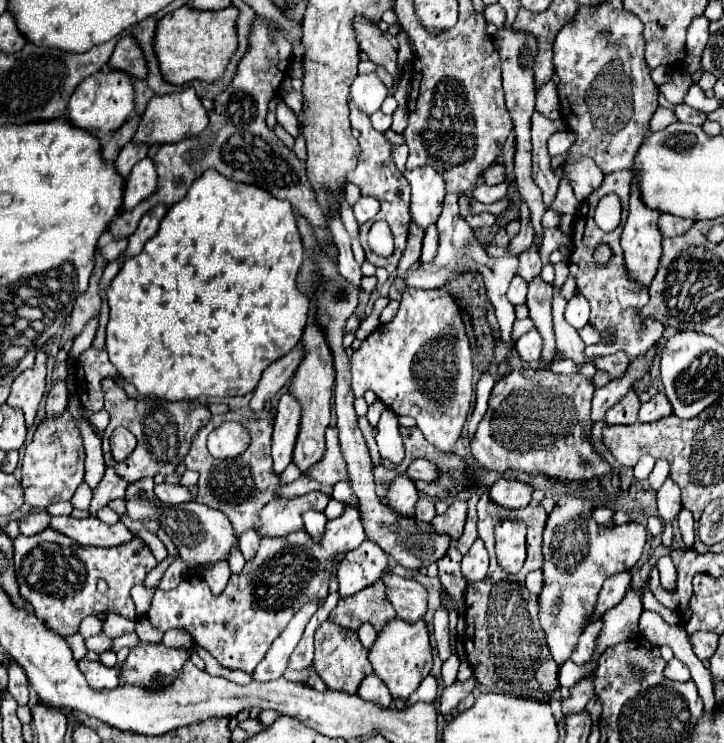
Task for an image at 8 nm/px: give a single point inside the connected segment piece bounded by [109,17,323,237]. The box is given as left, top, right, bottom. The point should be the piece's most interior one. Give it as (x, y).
(237, 129)

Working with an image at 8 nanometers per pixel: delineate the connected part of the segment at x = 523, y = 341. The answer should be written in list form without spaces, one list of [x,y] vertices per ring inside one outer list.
[[[529,331],[523,337],[519,337],[519,341],[515,343],[515,349],[521,355],[521,359],[523,361],[529,361],[529,363],[539,359],[541,347],[543,347],[543,341],[541,341],[539,331]]]

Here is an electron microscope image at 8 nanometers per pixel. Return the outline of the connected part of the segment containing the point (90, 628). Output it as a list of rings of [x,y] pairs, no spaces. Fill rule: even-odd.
[[[89,617],[89,621],[85,621],[85,619],[82,620],[79,633],[86,639],[99,635],[101,629],[103,629],[103,621],[97,619],[97,617]]]

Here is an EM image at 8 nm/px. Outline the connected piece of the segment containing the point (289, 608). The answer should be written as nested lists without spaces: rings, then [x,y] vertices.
[[[345,505],[345,511],[341,517],[327,521],[321,541],[315,541],[305,529],[291,531],[285,537],[261,537],[261,547],[259,547],[257,555],[245,563],[241,573],[233,573],[229,577],[229,583],[221,595],[213,595],[207,581],[199,575],[183,579],[171,591],[155,591],[151,609],[147,611],[147,619],[161,633],[175,629],[175,627],[187,627],[189,633],[193,635],[193,639],[203,649],[207,649],[223,667],[253,673],[255,667],[267,655],[271,643],[289,625],[293,615],[309,601],[325,599],[329,595],[329,581],[331,581],[333,567],[335,567],[333,555],[353,551],[355,547],[359,547],[363,543],[363,539],[365,539],[365,533],[363,533],[363,527],[359,521],[359,511],[353,505]]]

